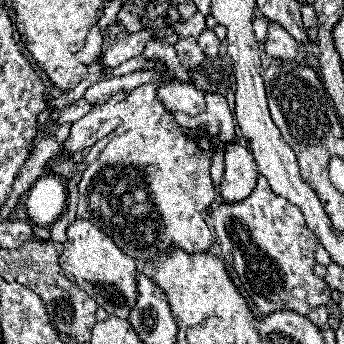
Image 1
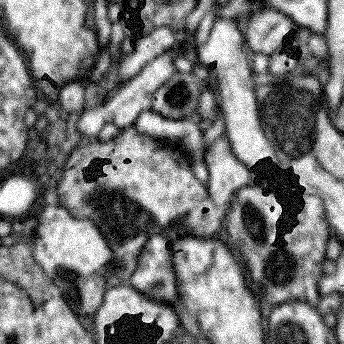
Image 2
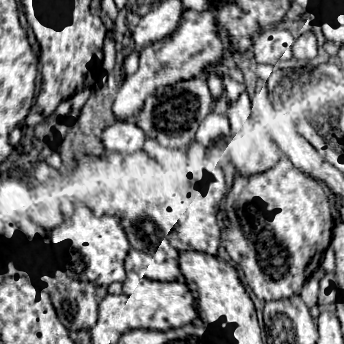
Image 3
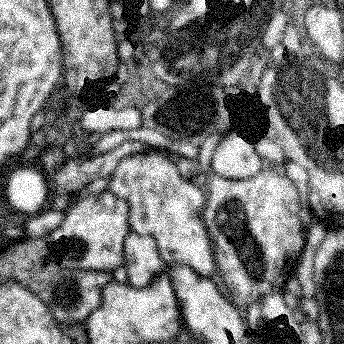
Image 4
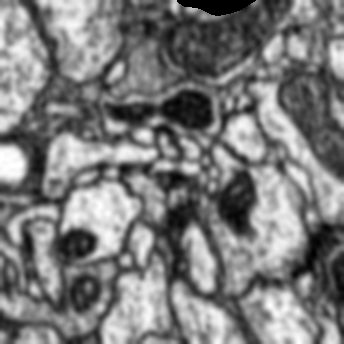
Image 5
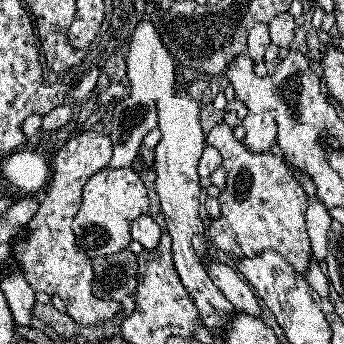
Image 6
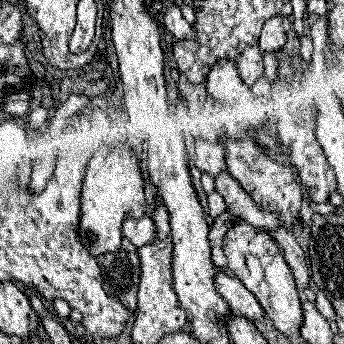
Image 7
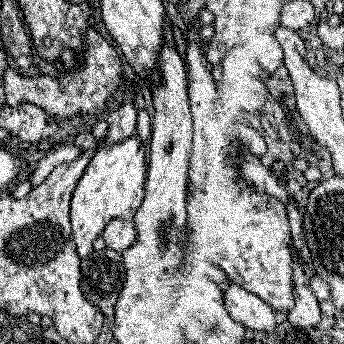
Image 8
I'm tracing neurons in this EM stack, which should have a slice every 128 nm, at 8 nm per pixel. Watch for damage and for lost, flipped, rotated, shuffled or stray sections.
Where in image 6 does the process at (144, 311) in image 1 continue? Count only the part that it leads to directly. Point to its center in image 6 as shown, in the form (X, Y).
(146, 231)

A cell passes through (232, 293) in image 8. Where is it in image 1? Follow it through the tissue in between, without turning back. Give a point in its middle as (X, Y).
(153, 192)

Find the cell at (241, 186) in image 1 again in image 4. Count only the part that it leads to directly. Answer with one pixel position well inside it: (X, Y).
(235, 159)

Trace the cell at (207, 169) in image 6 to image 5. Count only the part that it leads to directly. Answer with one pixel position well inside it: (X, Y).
(193, 151)

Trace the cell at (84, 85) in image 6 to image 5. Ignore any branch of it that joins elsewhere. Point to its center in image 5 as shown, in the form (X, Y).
(116, 72)

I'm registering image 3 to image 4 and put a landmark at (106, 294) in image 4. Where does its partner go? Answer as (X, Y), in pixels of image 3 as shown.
(109, 298)

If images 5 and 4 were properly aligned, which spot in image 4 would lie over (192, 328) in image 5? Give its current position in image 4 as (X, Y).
(207, 330)

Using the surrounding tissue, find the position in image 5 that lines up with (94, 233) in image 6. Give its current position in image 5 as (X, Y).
(80, 236)

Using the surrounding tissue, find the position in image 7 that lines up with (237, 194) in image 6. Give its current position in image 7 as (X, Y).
(239, 197)

